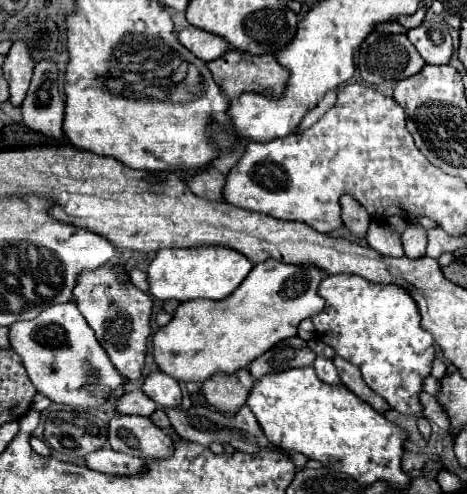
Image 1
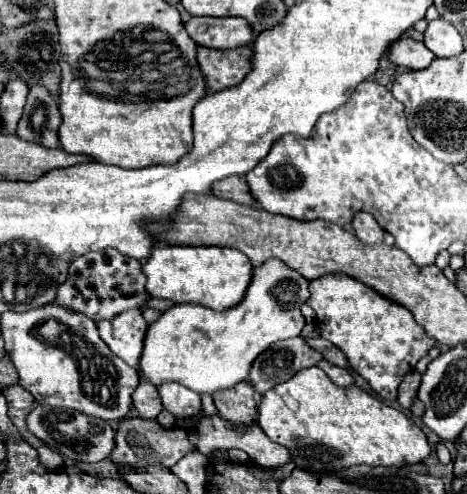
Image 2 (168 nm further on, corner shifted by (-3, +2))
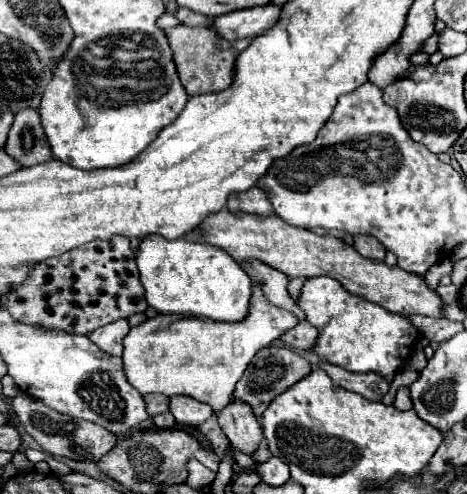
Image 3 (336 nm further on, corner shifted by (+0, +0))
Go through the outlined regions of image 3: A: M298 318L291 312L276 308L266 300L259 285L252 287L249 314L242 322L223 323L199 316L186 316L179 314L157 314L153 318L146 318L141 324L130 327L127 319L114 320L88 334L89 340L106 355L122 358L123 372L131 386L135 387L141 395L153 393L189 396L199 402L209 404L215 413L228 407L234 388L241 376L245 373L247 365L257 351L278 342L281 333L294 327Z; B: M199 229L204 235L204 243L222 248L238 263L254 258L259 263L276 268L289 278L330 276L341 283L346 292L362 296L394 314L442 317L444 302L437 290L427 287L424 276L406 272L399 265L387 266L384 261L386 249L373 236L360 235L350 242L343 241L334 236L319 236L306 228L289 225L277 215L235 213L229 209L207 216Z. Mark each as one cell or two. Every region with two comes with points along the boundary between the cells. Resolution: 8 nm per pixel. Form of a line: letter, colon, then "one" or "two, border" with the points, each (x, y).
A: two, border (130, 327), (121, 339), (121, 356)
B: two, border (350, 241), (350, 244), (365, 258), (383, 261)

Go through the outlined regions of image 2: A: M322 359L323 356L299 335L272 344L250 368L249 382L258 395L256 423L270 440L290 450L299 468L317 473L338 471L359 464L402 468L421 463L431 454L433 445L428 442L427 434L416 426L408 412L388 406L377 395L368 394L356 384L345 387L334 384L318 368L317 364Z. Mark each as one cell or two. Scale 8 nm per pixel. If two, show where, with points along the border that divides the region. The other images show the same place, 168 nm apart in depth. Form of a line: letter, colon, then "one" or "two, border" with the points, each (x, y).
A: two, border (316, 365), (300, 369), (285, 381), (274, 385), (258, 396)

